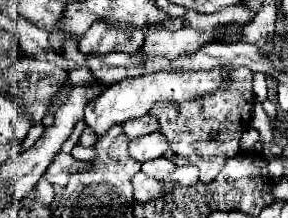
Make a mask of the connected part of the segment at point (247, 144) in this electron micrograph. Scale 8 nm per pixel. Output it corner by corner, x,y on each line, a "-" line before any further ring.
249,128
249,130
246,130
241,135
240,144
242,148
249,149
253,148
254,145
256,145
258,142
260,142
260,136
257,130
253,128

